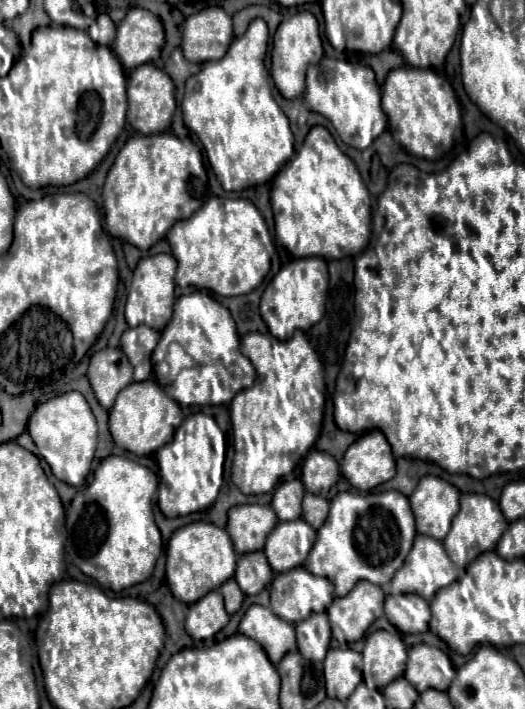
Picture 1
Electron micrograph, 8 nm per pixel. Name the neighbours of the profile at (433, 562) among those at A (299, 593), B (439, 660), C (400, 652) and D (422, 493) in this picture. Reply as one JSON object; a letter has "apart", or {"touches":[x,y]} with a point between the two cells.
{"A":"apart","B":"apart","C":"apart","D":{"touches":[430,536]}}

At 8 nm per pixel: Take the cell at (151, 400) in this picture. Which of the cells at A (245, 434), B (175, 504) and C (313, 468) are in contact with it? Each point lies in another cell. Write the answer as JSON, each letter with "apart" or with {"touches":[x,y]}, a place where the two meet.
{"A":"apart","B":{"touches":[171,437]},"C":"apart"}

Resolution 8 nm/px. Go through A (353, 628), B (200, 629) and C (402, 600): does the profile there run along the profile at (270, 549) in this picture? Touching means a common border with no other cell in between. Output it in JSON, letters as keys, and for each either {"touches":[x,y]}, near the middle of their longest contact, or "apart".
{"A":"apart","B":"apart","C":"apart"}

